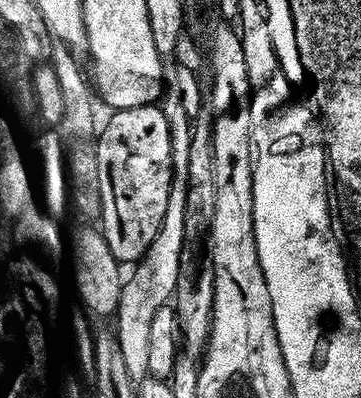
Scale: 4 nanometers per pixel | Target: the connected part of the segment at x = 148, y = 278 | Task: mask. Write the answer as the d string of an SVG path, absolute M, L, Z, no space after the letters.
M175 90L169 91L163 97L162 107L164 117L170 130L170 146L172 147L172 185L170 186L170 198L166 202L166 214L162 218L162 226L158 234L154 234L154 242L144 251L144 255L135 261L132 277L123 281L120 290L120 305L117 306L114 313L116 320L116 329L114 335L116 342L121 348L122 359L126 362L126 370L134 382L139 382L148 376L148 361L150 351L150 325L154 322L154 314L162 305L169 303L175 297L176 283L178 282L178 266L182 262L182 238L186 234L186 186L188 185L188 167L190 166L190 142L192 141L192 120L186 114L182 106L182 98L178 98Z

